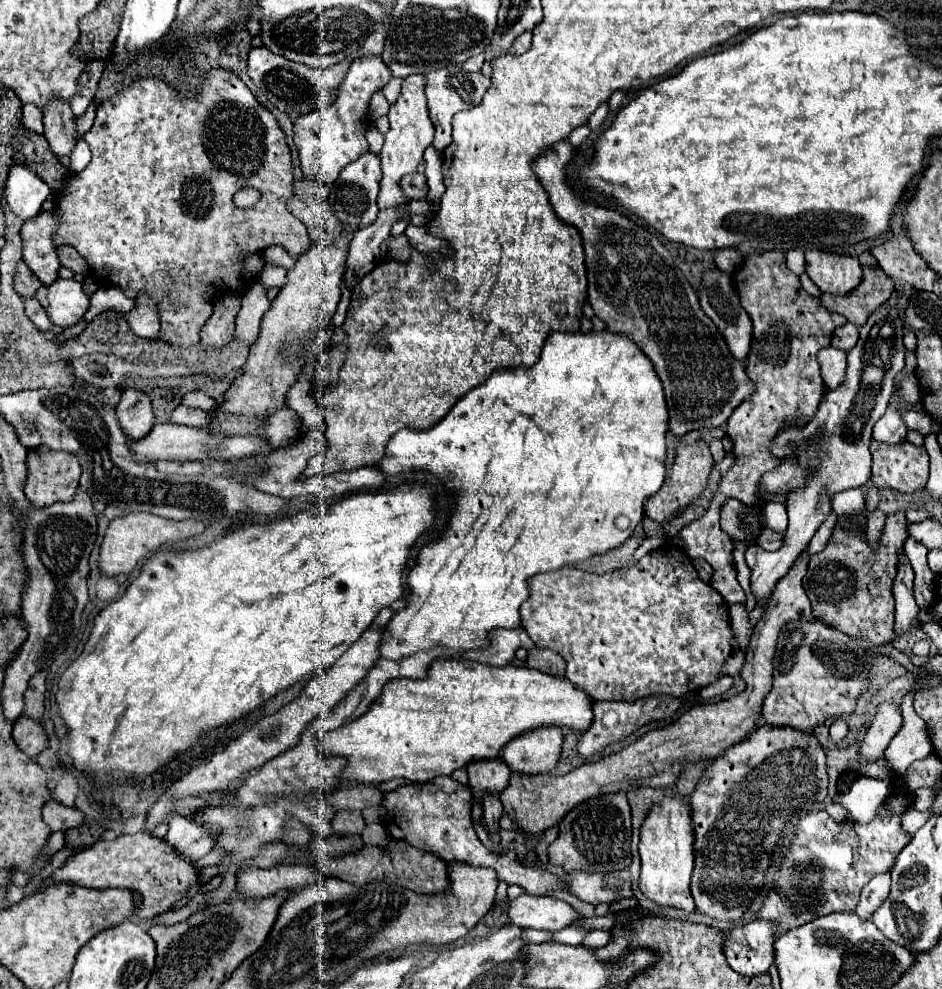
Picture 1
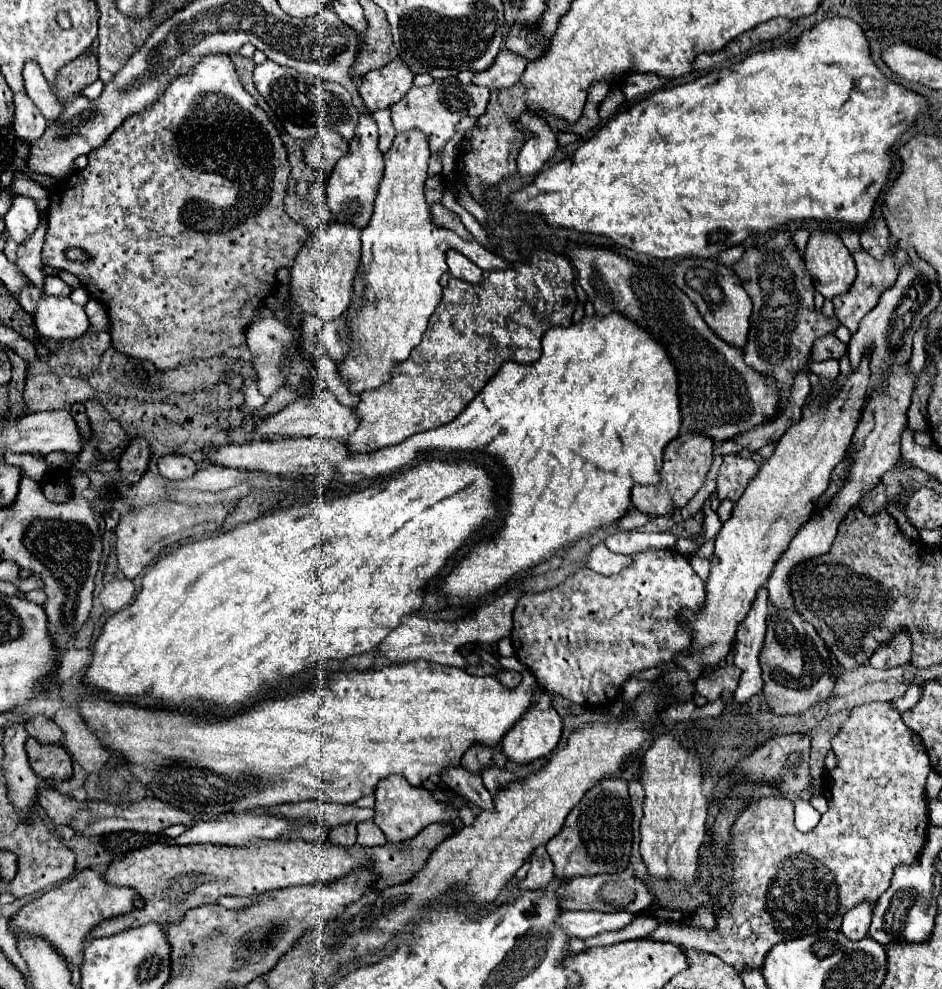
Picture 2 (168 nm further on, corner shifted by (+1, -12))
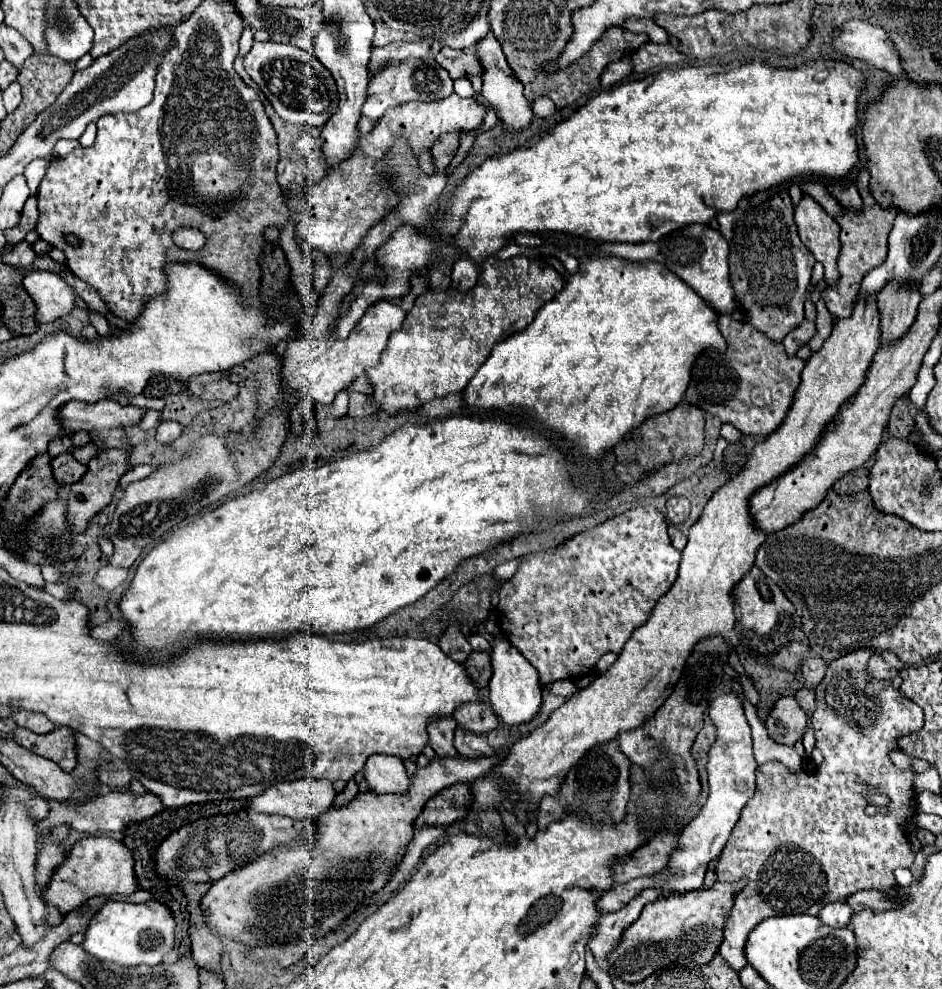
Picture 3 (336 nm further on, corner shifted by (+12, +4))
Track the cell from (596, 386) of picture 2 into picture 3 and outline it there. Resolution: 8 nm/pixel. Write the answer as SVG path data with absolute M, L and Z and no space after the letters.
M585 256L579 260L579 270L567 278L565 288L559 292L559 296L555 296L551 302L547 302L525 330L509 336L507 340L503 340L503 344L495 346L495 352L491 352L487 362L479 368L477 376L471 378L471 382L467 384L467 388L463 392L465 406L471 410L493 410L493 408L531 410L531 414L535 414L535 420L539 422L539 426L547 426L547 428L561 432L563 436L569 438L575 456L601 458L603 452L607 448L615 446L619 440L623 440L625 432L631 432L631 428L635 428L635 424L639 424L639 420L645 420L649 414L667 412L683 400L683 394L685 394L689 380L691 380L691 368L693 368L695 360L705 350L713 348L717 352L723 352L727 348L727 342L717 328L717 320L719 320L719 314L691 286L687 286L679 276L675 276L671 270L667 270L659 262L651 262L651 260L649 262L627 262L617 256L609 256L609 258Z

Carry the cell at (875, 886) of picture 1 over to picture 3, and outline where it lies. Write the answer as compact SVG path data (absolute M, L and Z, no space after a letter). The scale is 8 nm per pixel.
M831 902L831 904L825 904L817 918L825 924L825 926L831 926L831 928L845 928L849 918L851 918L853 910L845 904L845 902Z

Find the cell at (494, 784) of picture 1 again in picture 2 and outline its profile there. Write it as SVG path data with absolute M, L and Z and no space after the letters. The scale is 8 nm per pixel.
M474 744L474 748L466 752L466 756L462 758L460 766L472 774L482 774L490 766L502 768L504 764L506 764L506 756L502 754L502 748L494 748L494 752L486 752L486 748L478 748L478 744Z

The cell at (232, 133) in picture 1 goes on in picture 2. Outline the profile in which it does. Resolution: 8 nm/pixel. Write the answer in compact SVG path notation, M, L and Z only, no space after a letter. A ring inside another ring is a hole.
M226 54L206 56L202 62L194 66L194 70L176 78L166 92L142 112L132 114L118 126L108 140L88 154L88 166L84 170L76 170L66 180L56 182L50 188L50 206L48 206L48 232L42 250L44 266L52 266L58 270L66 270L82 282L88 290L90 298L100 302L110 316L110 334L112 346L138 360L148 360L160 370L168 370L178 366L184 360L212 358L222 354L232 346L240 346L246 336L244 328L248 328L262 306L262 300L276 286L276 270L282 266L292 266L296 254L308 240L308 232L290 220L284 212L284 196L290 178L290 162L286 156L286 148L280 140L280 132L268 118L268 114L256 104L256 100L242 88L238 74ZM68 248L80 248L88 254L86 262L64 260L64 252Z

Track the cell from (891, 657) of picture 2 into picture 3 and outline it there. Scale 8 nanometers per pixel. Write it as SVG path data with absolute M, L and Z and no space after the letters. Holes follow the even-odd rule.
M865 648L865 650L855 650L851 654L845 654L845 656L839 656L835 660L829 662L827 666L827 674L825 678L815 686L815 712L811 714L811 724L813 724L813 732L817 736L817 748L823 750L823 762L817 766L817 770L813 772L813 775L808 775L803 769L796 773L792 773L788 768L785 768L781 762L767 762L763 766L757 768L757 788L755 788L755 794L753 798L743 806L741 810L741 818L739 822L735 824L733 832L731 832L731 838L727 842L727 846L723 848L721 856L719 856L719 864L717 864L717 876L719 880L739 880L739 876L747 876L747 888L743 892L739 892L735 896L735 908L731 910L731 920L727 920L727 928L725 928L725 940L719 948L719 954L725 958L725 962L733 968L733 970L741 970L747 960L743 956L743 944L747 942L747 936L749 932L765 918L769 916L787 916L787 914L811 914L811 916L817 916L819 908L823 904L829 904L829 902L835 902L835 900L845 900L847 896L859 892L859 890L889 890L891 886L895 886L895 870L897 868L911 868L913 860L915 860L915 854L911 852L909 848L909 836L907 832L899 826L903 822L909 822L909 818L915 816L915 792L913 792L913 786L911 786L911 780L913 780L913 772L901 772L893 766L893 762L889 760L889 752L897 750L897 738L899 736L907 736L907 734L913 734L913 732L919 732L919 728L923 726L923 710L913 702L909 700L907 696L901 694L901 690L897 690L895 686L889 686L873 676L869 676L867 672L867 660L869 656L873 654L871 648ZM857 776L861 776L863 780L869 782L869 786L863 786L857 782ZM865 788L879 788L883 794L887 794L891 798L891 804L887 806L887 814L873 814L873 816L867 816L865 814L865 806L867 806L867 800L865 800Z

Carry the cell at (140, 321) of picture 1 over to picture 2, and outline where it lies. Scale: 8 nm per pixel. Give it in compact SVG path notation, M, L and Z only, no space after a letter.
M90 298L88 304L84 306L84 310L90 316L90 328L88 328L90 332L104 332L104 330L108 330L108 314L106 314L106 308L100 302Z

